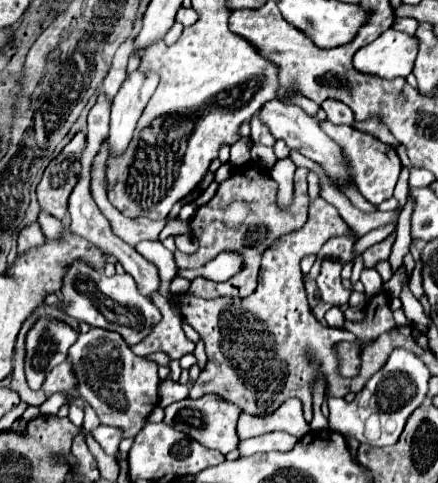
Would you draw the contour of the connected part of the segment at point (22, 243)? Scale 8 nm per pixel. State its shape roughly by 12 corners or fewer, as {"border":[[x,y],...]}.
{"border":[[39,223],[23,227],[17,235],[17,251],[41,247],[45,235]]}

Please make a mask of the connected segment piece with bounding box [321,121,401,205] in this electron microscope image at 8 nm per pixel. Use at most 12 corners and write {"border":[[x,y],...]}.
{"border":[[351,125],[321,127],[343,149],[359,193],[393,195],[395,149]]}

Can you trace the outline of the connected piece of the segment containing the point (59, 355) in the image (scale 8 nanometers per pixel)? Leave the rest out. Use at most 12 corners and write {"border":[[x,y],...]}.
{"border":[[39,319],[27,333],[27,385],[39,391],[77,333]]}

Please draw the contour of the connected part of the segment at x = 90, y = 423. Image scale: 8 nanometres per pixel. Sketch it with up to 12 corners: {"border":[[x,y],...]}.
{"border":[[90,406],[84,409],[84,430],[91,432],[100,421]]}

